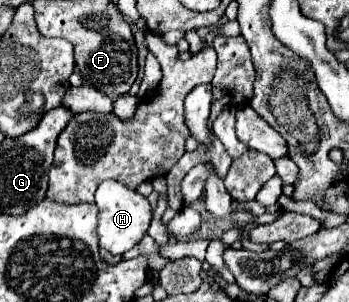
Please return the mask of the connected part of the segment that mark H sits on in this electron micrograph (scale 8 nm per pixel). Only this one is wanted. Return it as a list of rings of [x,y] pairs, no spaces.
[[[106,180],[98,186],[96,206],[100,210],[100,216],[98,216],[100,246],[106,248],[110,254],[124,254],[126,250],[136,246],[142,240],[142,236],[146,234],[152,214],[154,214],[146,196],[142,196],[138,190],[126,188],[124,184],[114,182],[114,180]]]

